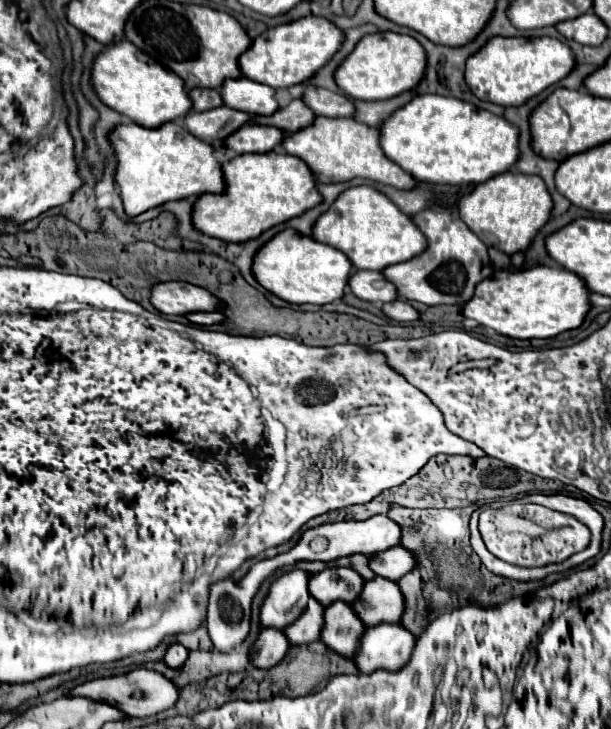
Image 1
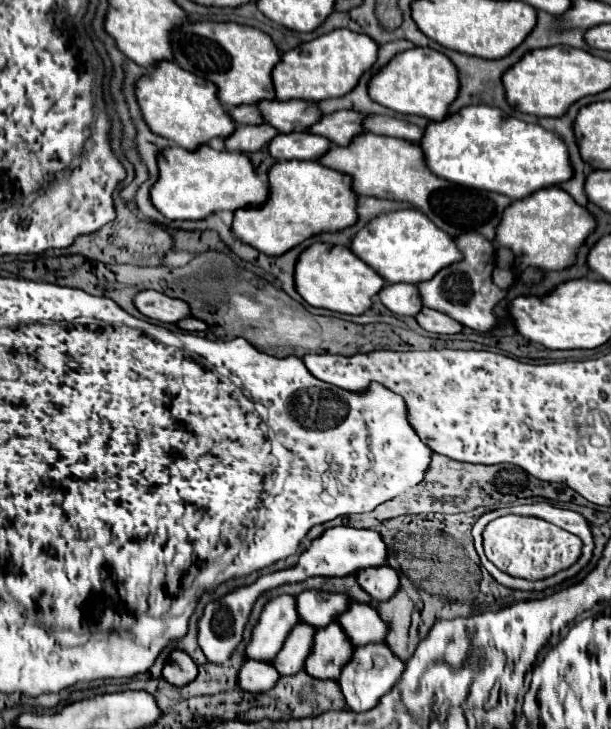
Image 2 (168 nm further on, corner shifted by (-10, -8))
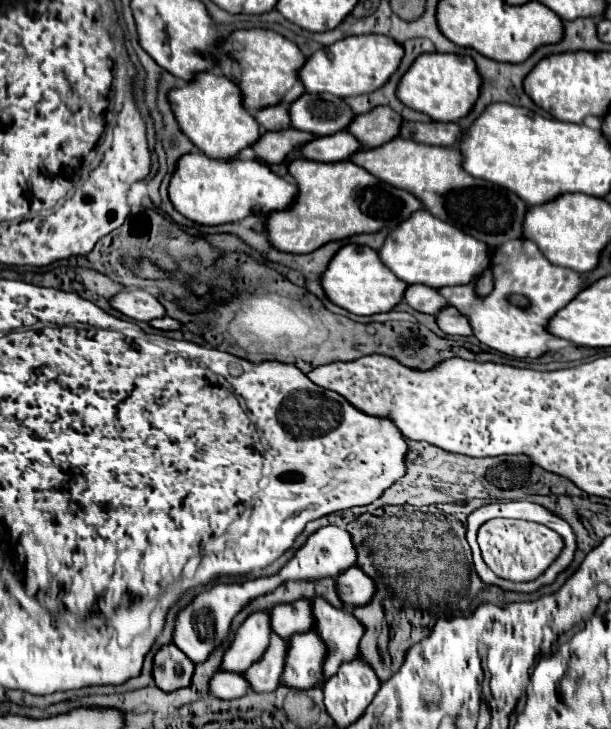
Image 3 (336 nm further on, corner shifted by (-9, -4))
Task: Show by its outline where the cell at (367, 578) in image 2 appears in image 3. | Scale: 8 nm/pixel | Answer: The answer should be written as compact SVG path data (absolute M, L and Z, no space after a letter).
M351 566L349 570L341 572L335 584L337 584L337 596L345 608L363 606L375 594L375 582L369 576L365 576L357 566Z

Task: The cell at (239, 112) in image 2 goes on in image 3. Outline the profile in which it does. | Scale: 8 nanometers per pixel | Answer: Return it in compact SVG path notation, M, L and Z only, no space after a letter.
M281 104L269 106L261 112L255 112L255 118L263 130L287 130L287 128L291 128L289 108L281 106Z

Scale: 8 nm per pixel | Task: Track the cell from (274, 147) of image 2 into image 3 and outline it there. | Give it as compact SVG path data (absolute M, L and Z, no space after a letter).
M337 132L337 136L317 138L299 150L311 160L343 162L343 160L349 160L361 148L363 148L361 142L357 142L351 132Z

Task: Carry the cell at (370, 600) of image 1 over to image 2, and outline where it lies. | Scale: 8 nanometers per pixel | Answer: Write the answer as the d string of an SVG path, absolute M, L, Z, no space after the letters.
M352 602L350 608L338 616L338 620L342 620L342 628L346 628L350 640L354 640L354 646L386 642L390 632L390 624L372 604L366 602Z

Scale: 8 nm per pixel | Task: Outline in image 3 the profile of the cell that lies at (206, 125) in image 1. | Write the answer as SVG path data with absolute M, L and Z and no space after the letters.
M289 128L285 132L265 132L261 142L257 142L253 146L253 150L267 164L281 164L293 150L301 148L303 144L307 144L311 140L315 140L313 134L301 132L295 128Z

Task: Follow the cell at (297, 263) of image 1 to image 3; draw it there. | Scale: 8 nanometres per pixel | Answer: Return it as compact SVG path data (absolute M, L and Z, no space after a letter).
M345 244L333 256L327 272L323 274L323 288L329 300L361 316L391 312L403 300L407 286L409 284L405 284L393 272L389 272L389 268L381 262L379 254L373 248L359 246L359 244Z

